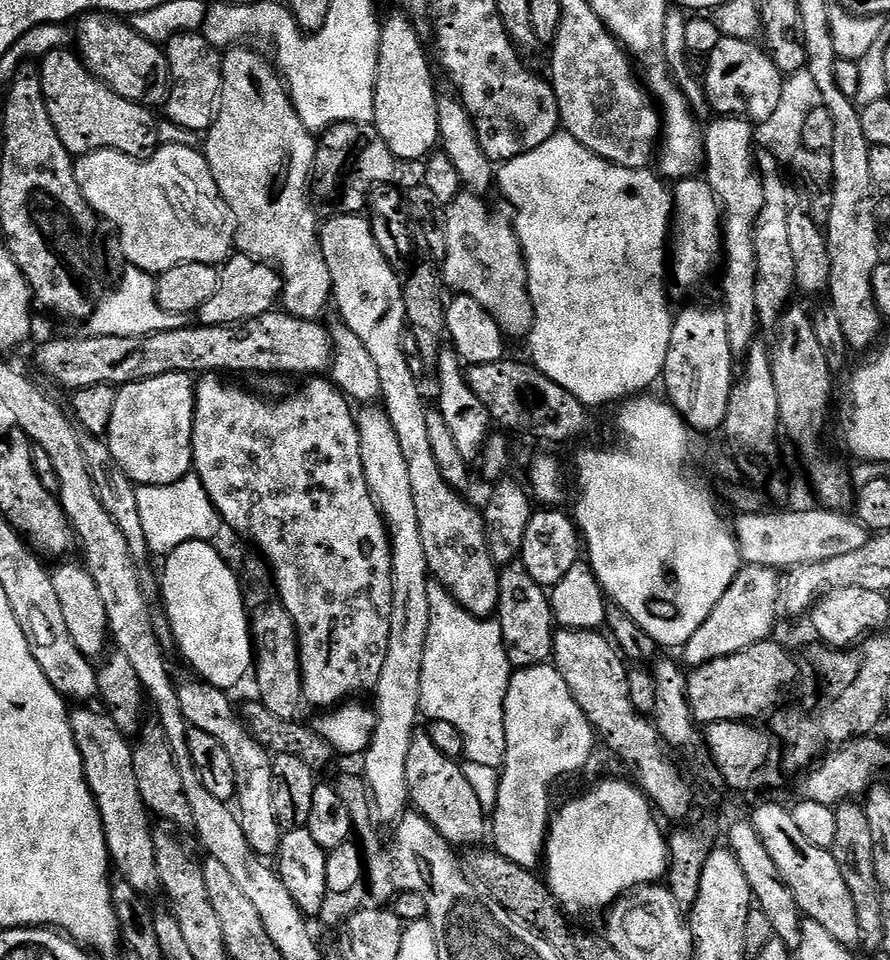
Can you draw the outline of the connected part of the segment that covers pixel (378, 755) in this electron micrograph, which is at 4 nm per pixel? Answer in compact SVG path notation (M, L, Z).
M364 406L355 413L358 434L360 435L360 449L362 450L362 466L364 467L364 477L368 483L368 488L372 491L372 498L377 506L380 507L380 513L384 516L384 523L388 526L390 539L392 542L392 585L394 594L392 595L392 617L390 618L390 642L386 646L386 662L382 662L382 674L378 674L378 682L374 689L376 704L374 711L376 714L376 729L372 732L372 741L368 744L367 752L363 753L364 772L363 779L368 785L370 799L374 805L374 812L377 817L384 820L399 821L401 817L409 811L410 801L408 798L408 787L406 786L406 754L410 754L410 742L414 739L418 731L416 719L421 719L420 710L420 691L422 690L422 658L426 654L426 634L430 630L430 598L428 597L428 586L430 583L430 573L428 563L426 562L426 550L422 550L422 534L418 530L418 510L414 510L414 490L410 490L410 470L406 470L406 457L402 455L402 445L398 443L398 434L394 434L394 426L390 426L390 418L385 414L383 407Z

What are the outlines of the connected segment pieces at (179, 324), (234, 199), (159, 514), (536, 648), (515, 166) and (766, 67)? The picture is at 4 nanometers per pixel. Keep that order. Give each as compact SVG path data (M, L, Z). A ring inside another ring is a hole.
M128 266L125 276L115 285L112 293L101 295L92 316L86 322L86 328L94 336L113 336L114 338L130 338L131 336L149 336L152 332L165 332L185 327L185 317L170 314L170 310L162 310L156 297L157 277L141 268Z
M233 46L223 53L220 102L202 151L236 219L235 247L278 269L284 282L283 311L303 320L320 320L324 307L329 307L332 300L332 279L320 249L318 216L310 203L310 177L317 163L318 140L298 118L298 110L294 110L292 97L273 61L248 47L252 46Z
M195 474L183 476L170 486L137 487L138 511L142 517L142 530L146 530L149 553L167 554L178 546L195 540L215 541L222 529L220 511L208 497L200 479Z
M519 558L500 568L500 604L495 615L500 621L506 654L513 669L538 667L551 661L558 631L556 619L552 617L552 602L543 586L530 578L530 570L526 570Z
M564 130L557 131L556 135L551 136L546 142L542 142L542 146L534 146L534 150L524 152L518 158L503 161L499 165L498 171L494 176L495 183L500 184L500 192L506 199L512 200L512 204L516 207L514 211L514 227L516 229L516 237L520 240L520 249L524 251L524 262L528 265L528 293L532 299L534 306L534 326L532 327L531 336L527 337L526 344L532 347L531 363L540 371L543 376L550 378L550 382L558 382L558 386L562 386L562 390L570 390L570 394L574 394L574 398L578 398L589 409L595 410L599 404L612 404L623 402L629 398L635 398L641 394L647 393L652 383L659 381L664 374L666 366L666 354L670 350L670 334L672 333L672 325L674 323L674 312L668 309L668 288L664 285L664 279L670 276L670 221L674 211L674 196L670 191L669 185L655 171L645 170L643 168L619 168L616 164L609 164L607 160L602 160L598 154L594 154L590 150L586 150L586 146L582 146L582 142L578 142L574 137L569 136Z
M725 36L718 42L718 46L714 46L714 50L708 53L706 63L708 69L705 70L704 76L702 75L702 87L709 109L713 113L716 111L716 114L724 118L743 118L757 126L766 122L778 110L786 76L759 43Z

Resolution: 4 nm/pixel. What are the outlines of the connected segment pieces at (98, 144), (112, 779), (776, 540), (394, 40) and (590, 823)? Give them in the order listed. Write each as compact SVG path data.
M55 49L43 56L38 67L50 122L54 122L54 130L58 130L62 146L66 146L74 158L113 148L115 152L133 156L136 160L147 160L161 147L162 139L156 133L153 109L130 102L122 98L122 94L114 94L110 86L106 86L84 65L75 51Z
M80 706L71 713L72 733L82 754L86 782L96 799L98 814L106 834L106 846L111 863L120 871L119 877L130 882L142 894L161 891L158 858L154 850L154 820L138 791L134 774L133 745L129 737L116 728L107 711L95 712L92 706Z
M815 507L805 512L765 510L762 513L737 515L734 535L741 561L754 567L791 570L803 564L827 562L830 558L841 557L866 546L870 533L859 520L840 510Z
M407 15L392 16L380 25L380 53L376 71L376 89L374 90L374 123L378 134L390 146L390 150L400 160L424 160L437 151L440 144L438 126L438 91L432 81L432 68L428 65L428 56L424 53L424 44L416 33L417 25Z
M604 780L562 805L560 813L557 811L551 817L543 853L543 863L548 864L546 883L556 903L569 917L575 918L583 912L607 909L629 892L663 881L668 870L668 845L659 823L648 797L635 783L627 784L624 780Z

